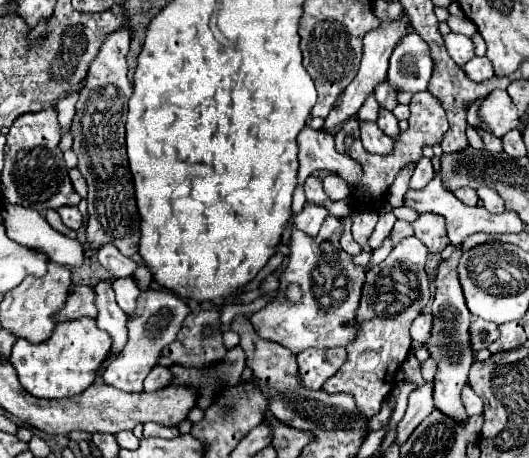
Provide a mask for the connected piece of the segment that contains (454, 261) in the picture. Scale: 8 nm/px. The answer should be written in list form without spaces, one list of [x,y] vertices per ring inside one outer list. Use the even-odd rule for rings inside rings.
[[[460,246],[454,248],[452,256],[448,260],[444,260],[438,268],[438,276],[436,276],[436,298],[432,302],[432,314],[434,314],[434,328],[432,328],[432,336],[430,336],[430,342],[428,342],[428,348],[430,348],[430,354],[432,358],[438,360],[438,372],[436,372],[436,378],[434,378],[434,402],[436,402],[436,408],[456,420],[458,424],[466,424],[468,422],[468,414],[462,406],[462,400],[460,400],[460,392],[462,388],[466,386],[468,382],[468,370],[472,366],[472,350],[468,348],[468,326],[472,322],[472,314],[470,310],[466,308],[466,302],[464,302],[464,292],[462,292],[462,286],[460,286],[460,280],[458,280],[458,262],[462,258],[462,250]]]

